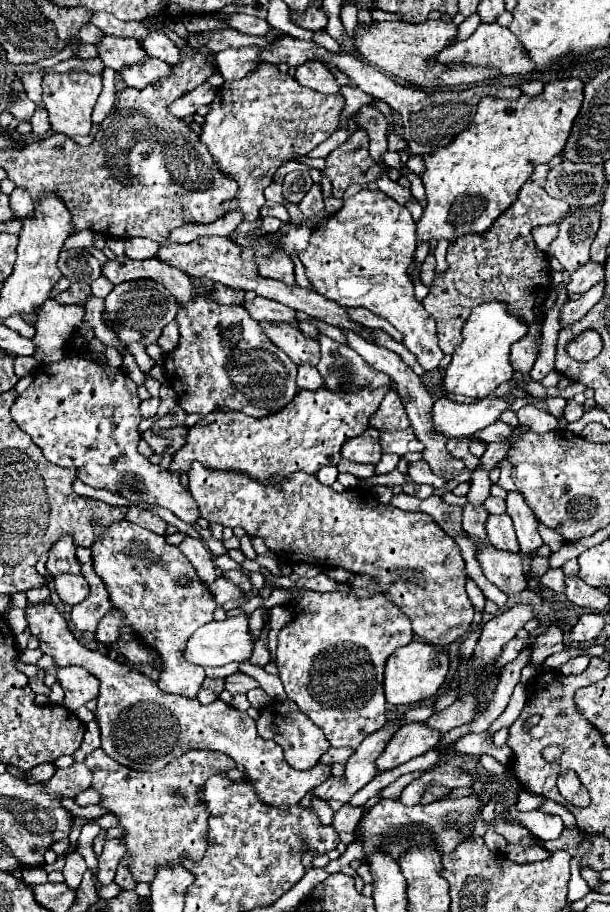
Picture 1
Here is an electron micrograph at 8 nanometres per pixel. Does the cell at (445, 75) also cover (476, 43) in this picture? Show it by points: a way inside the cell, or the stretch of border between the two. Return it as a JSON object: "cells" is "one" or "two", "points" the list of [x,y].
{"cells":"two","points":[[435,60],[437,62],[440,62],[441,64],[445,64],[446,67],[486,68],[489,70],[496,70],[499,71],[500,76]]}

